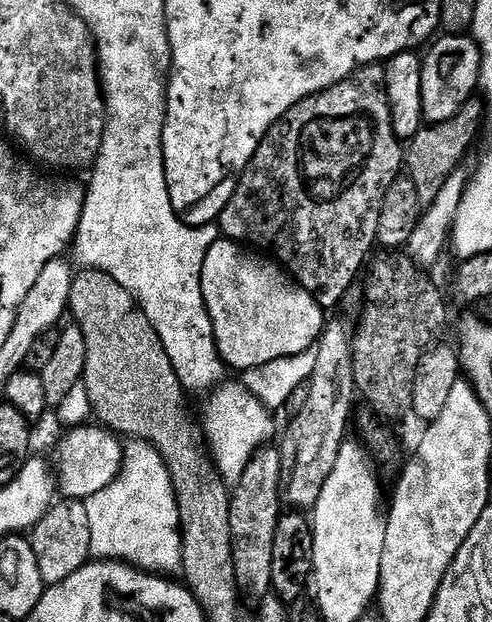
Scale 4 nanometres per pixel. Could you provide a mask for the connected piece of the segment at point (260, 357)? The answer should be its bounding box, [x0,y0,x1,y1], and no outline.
[203,243,324,370]

